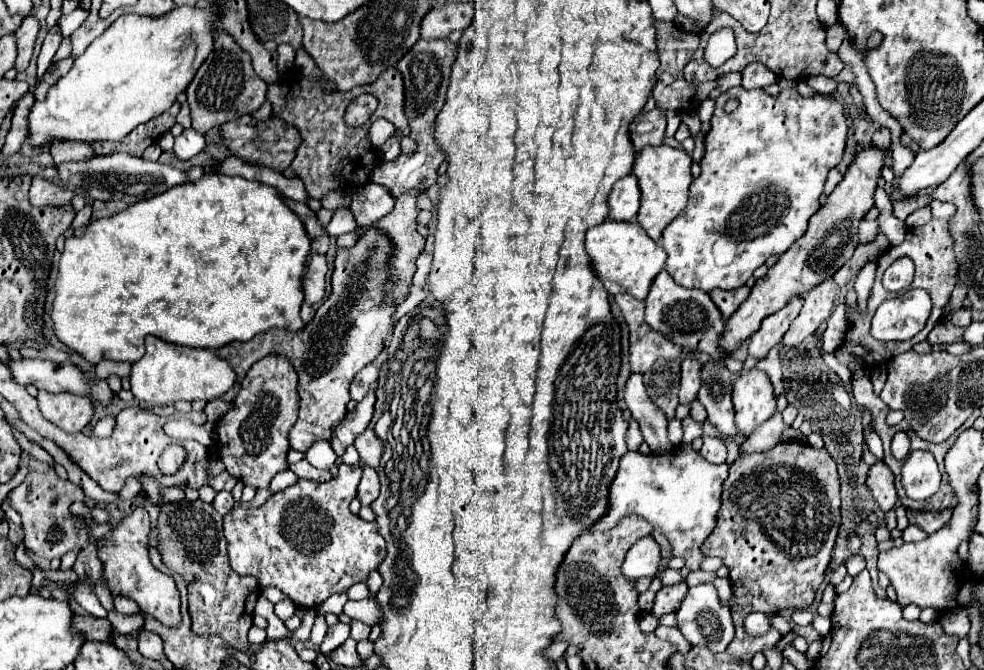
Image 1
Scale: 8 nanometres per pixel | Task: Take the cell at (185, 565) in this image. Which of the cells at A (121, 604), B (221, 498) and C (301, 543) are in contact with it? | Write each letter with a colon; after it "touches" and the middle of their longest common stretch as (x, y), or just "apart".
A: apart
B: touches (216, 510)
C: touches (230, 563)

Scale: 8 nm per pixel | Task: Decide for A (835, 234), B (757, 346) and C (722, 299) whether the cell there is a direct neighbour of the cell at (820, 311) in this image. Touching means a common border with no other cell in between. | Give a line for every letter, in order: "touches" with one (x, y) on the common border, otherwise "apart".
A: touches (816, 286)
B: touches (793, 318)
C: apart

